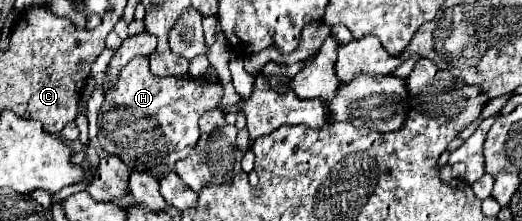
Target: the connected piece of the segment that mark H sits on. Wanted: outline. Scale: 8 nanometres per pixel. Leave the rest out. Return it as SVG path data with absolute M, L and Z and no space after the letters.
M134 57L122 69L118 89L108 95L98 113L98 141L130 169L160 179L174 171L174 165L186 159L196 147L196 121L204 111L216 107L220 97L220 83L212 83L204 77L154 77L148 67L148 57Z

